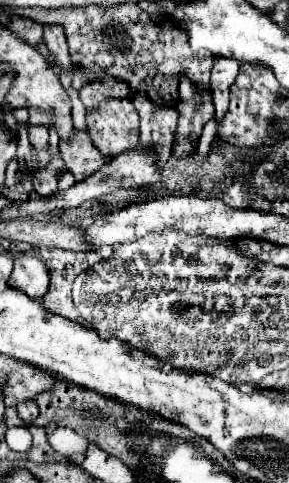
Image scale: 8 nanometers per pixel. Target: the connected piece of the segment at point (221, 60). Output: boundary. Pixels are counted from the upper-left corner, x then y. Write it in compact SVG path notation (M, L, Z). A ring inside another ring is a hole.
M216 55L212 57L212 61L214 61L214 67L210 75L210 87L212 87L212 101L216 107L216 117L220 121L228 109L228 91L238 75L240 63L228 57L216 57Z

